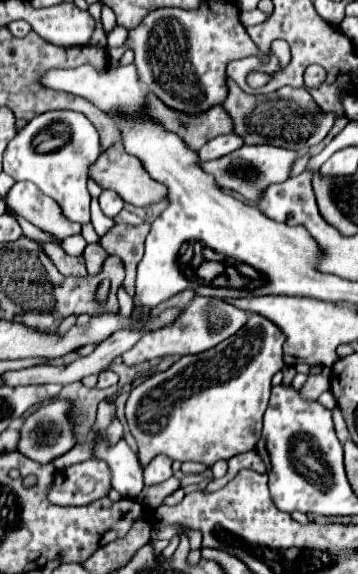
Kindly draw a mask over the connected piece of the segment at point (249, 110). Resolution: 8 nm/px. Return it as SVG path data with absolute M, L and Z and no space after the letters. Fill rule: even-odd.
M227 81L229 95L223 103L227 113L235 123L235 133L245 139L247 145L275 145L283 149L291 149L295 153L307 153L309 147L317 145L325 139L335 123L335 113L323 113L319 105L315 105L313 97L307 89L283 87L275 93L267 95L249 95L241 91L235 81Z

